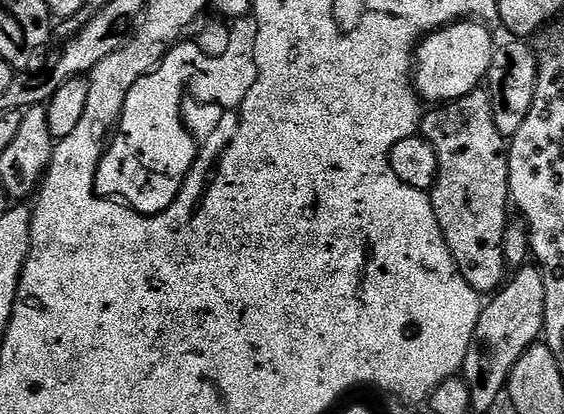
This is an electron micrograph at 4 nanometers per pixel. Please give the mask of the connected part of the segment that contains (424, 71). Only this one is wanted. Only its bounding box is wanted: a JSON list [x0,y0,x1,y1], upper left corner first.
[414,19,496,102]

